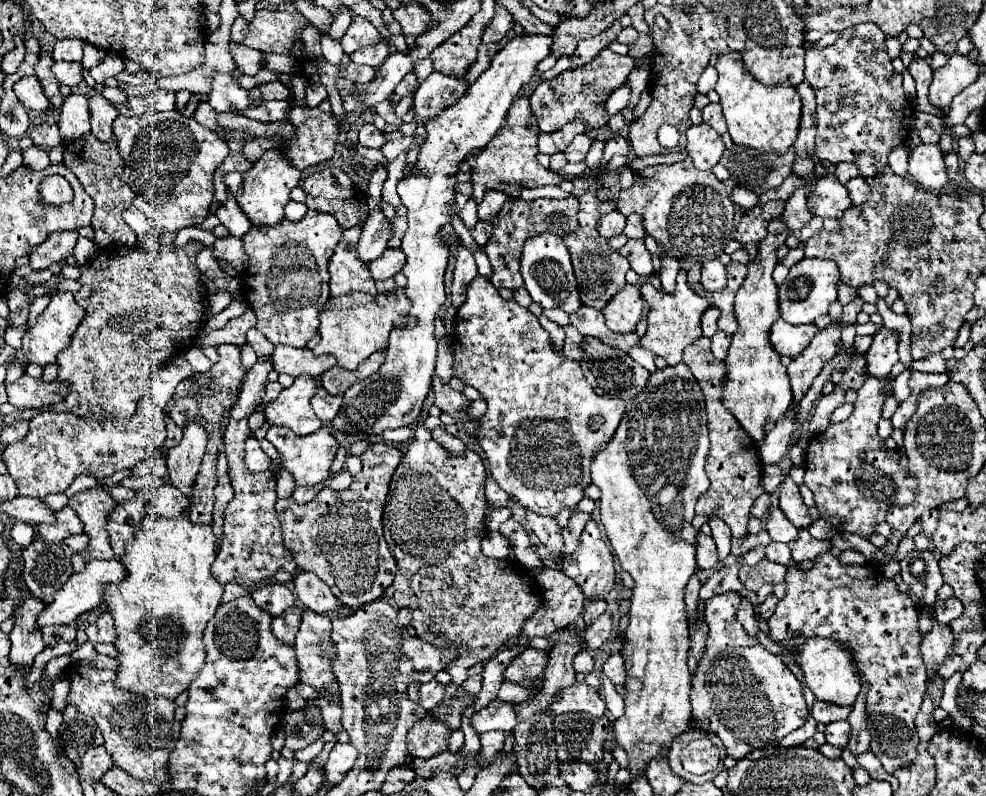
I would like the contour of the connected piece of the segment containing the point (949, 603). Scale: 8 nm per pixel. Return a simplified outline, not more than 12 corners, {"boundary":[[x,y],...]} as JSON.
{"boundary":[[956,596],[936,598],[934,612],[938,622],[948,624],[962,614]]}

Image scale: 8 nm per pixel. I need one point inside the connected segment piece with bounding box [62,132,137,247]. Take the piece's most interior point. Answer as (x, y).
(97, 164)

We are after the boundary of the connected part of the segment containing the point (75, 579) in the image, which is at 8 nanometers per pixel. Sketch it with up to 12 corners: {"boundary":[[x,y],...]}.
{"boundary":[[118,560],[76,572],[38,626],[70,626],[102,604],[102,586],[124,580]]}

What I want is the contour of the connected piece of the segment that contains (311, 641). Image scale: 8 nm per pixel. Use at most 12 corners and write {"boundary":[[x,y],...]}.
{"boundary":[[302,610],[296,658],[302,682],[338,690],[328,614]]}

